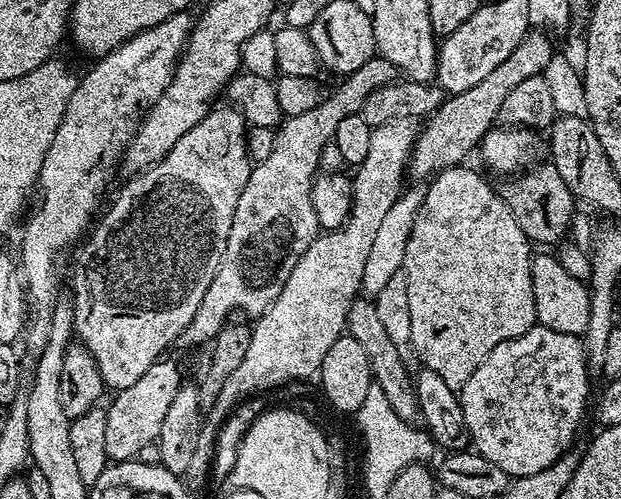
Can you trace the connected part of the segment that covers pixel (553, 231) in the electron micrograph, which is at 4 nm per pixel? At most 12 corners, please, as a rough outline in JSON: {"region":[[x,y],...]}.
{"region":[[538,165],[503,187],[530,244],[560,244],[575,197]]}

